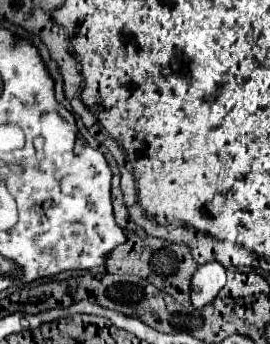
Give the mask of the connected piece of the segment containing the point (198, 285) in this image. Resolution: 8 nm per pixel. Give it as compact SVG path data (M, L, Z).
M218 262L204 264L196 270L192 278L192 304L194 308L204 308L210 304L216 294L224 288L226 284L226 270Z

